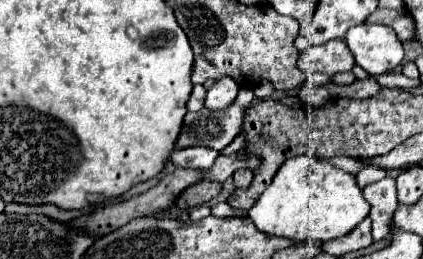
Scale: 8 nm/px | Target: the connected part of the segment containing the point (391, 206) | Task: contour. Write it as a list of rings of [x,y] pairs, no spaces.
[[[386,176],[378,180],[376,184],[370,184],[368,188],[362,190],[364,198],[368,200],[370,208],[370,218],[372,218],[372,238],[378,242],[388,236],[388,222],[390,216],[398,208],[398,198],[396,198],[396,184],[394,178]]]

